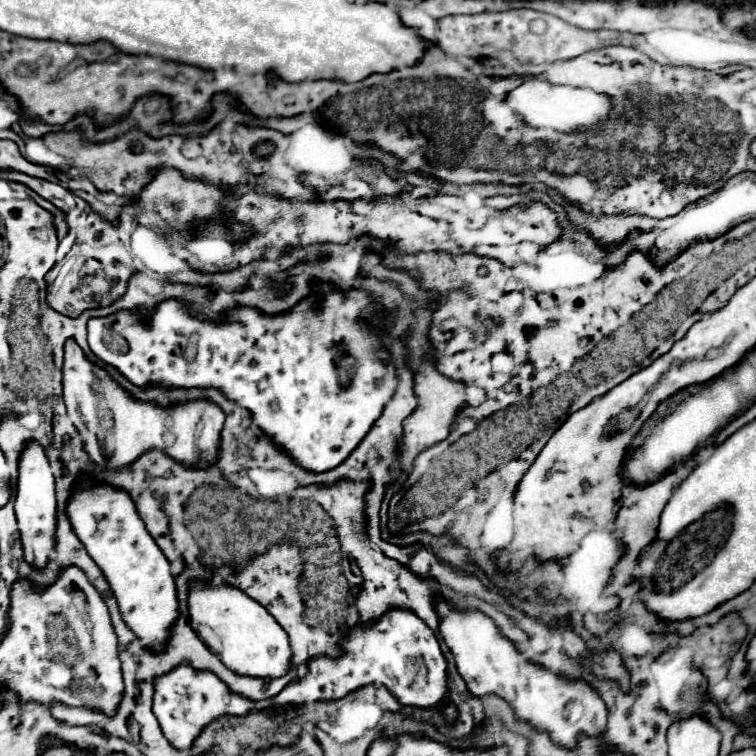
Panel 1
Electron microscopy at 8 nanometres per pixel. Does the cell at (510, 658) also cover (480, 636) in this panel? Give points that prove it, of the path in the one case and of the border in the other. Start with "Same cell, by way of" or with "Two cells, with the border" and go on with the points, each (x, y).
Same cell, by way of (495, 648)

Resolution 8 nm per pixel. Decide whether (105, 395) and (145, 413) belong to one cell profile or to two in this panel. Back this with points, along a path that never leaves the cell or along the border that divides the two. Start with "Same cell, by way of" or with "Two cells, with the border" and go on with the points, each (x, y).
Same cell, by way of (125, 410)

